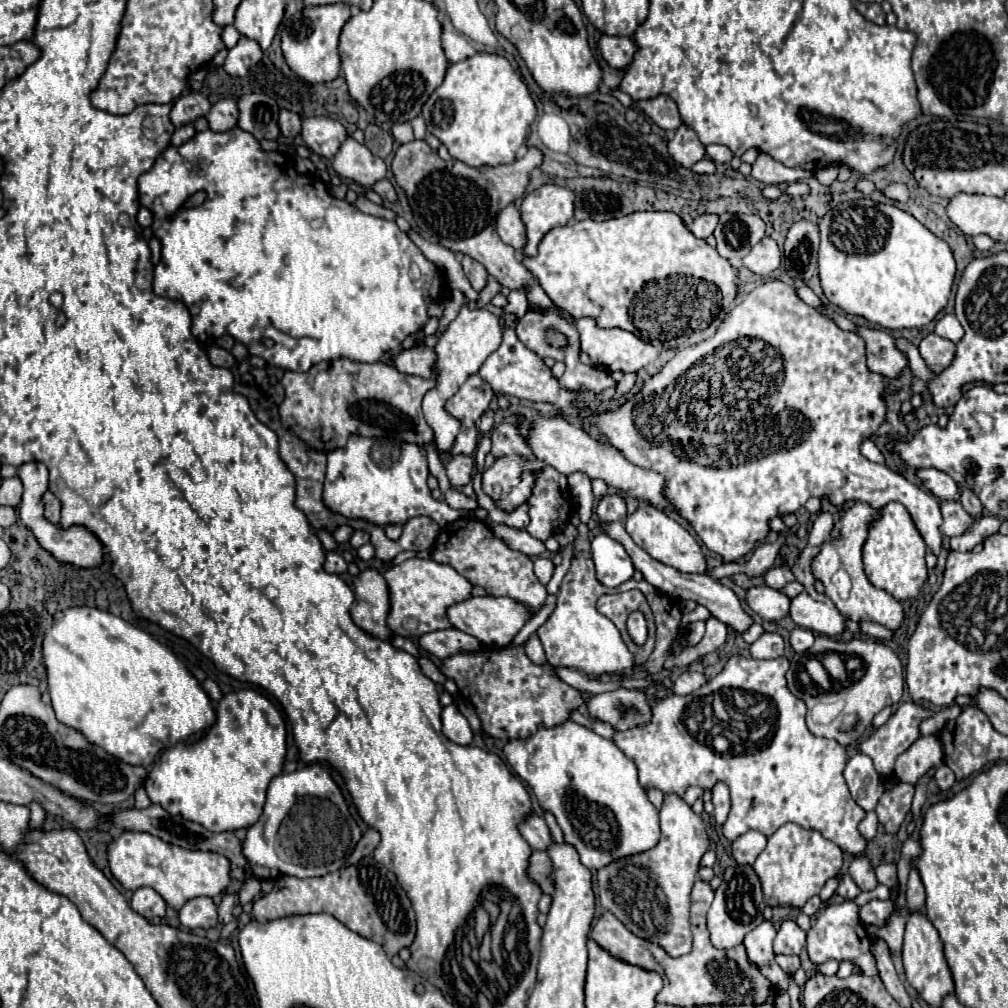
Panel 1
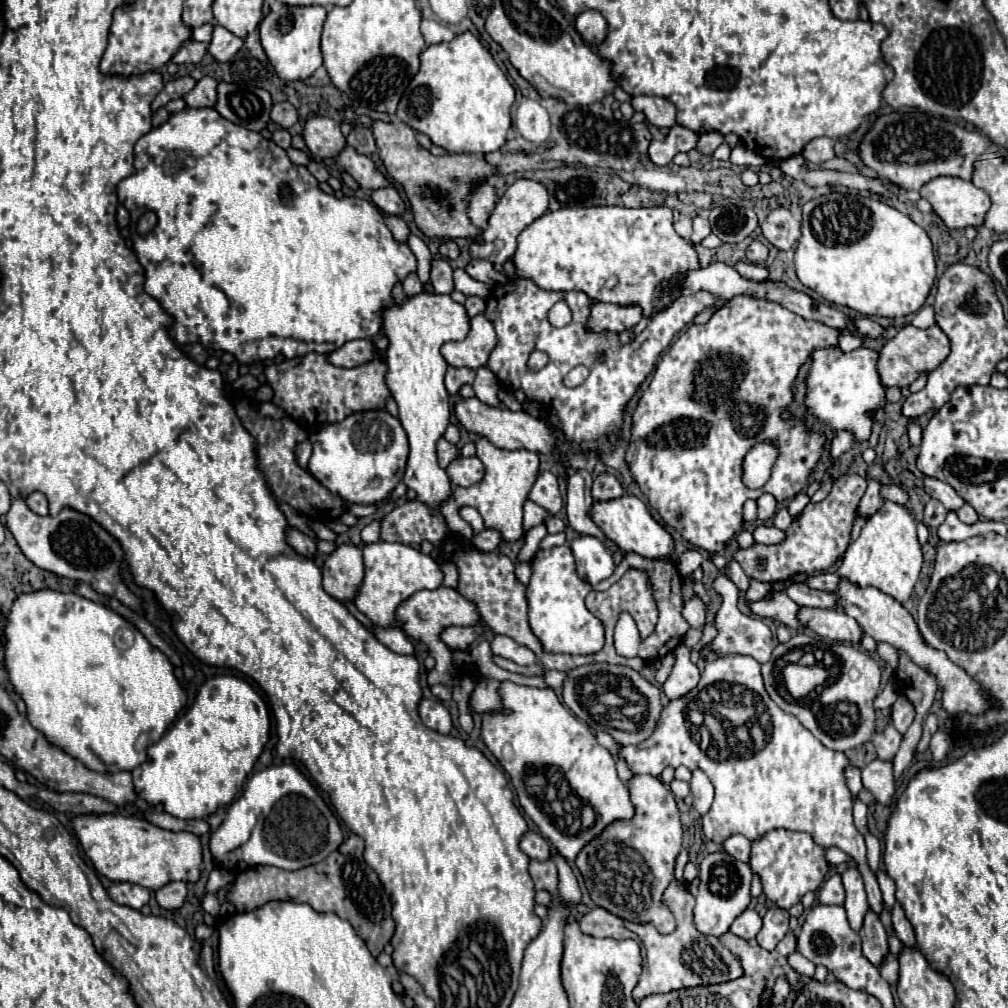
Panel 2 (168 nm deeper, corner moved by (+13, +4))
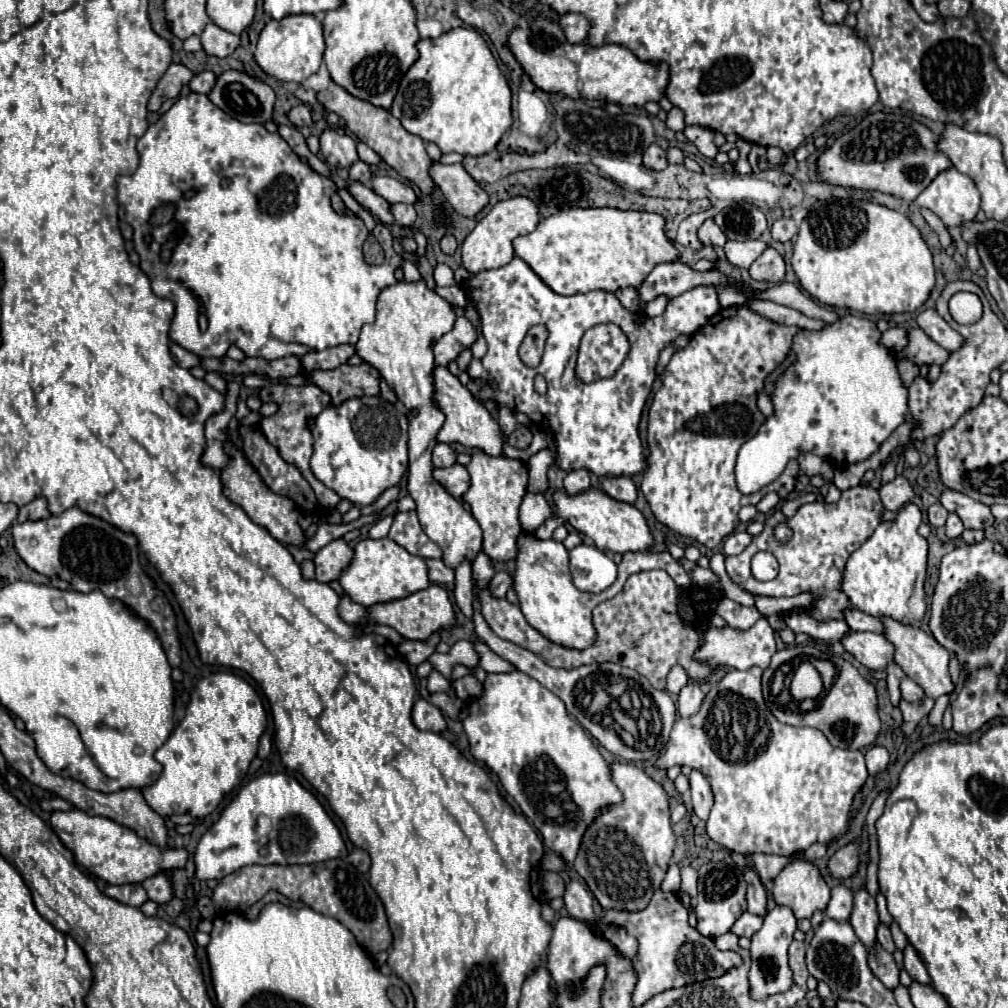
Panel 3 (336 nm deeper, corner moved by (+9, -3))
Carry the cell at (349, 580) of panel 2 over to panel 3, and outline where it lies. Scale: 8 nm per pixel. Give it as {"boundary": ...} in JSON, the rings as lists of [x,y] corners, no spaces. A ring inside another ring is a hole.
{"boundary":[[[333,539],[325,547],[321,547],[315,557],[315,579],[321,583],[329,583],[339,579],[339,573],[349,565],[353,557],[353,549],[343,539]]]}

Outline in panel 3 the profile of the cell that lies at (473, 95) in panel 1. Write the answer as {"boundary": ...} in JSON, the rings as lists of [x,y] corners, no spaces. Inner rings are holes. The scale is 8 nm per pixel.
{"boundary":[[[457,27],[435,39],[419,39],[417,51],[419,59],[403,75],[389,109],[393,117],[397,117],[409,133],[435,143],[443,153],[455,151],[461,155],[483,155],[493,151],[501,135],[511,127],[511,89],[483,35],[475,29]]]}

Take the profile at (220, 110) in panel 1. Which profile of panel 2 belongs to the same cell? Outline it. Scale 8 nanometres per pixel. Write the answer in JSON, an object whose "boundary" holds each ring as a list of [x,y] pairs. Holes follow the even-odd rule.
{"boundary":[[[209,76],[201,78],[195,84],[195,90],[191,90],[191,94],[187,94],[185,98],[189,108],[215,108],[217,102],[217,82]]]}

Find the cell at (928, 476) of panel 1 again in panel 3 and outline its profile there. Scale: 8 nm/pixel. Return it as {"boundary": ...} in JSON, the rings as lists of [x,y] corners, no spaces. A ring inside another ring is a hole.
{"boundary":[[[945,491],[939,501],[947,511],[955,511],[967,529],[985,529],[989,527],[989,519],[991,519],[991,525],[995,523],[995,517],[991,515],[987,505],[973,501],[963,493]]]}

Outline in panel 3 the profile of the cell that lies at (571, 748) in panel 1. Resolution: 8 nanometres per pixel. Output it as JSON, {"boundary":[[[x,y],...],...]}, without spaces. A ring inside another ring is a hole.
{"boundary":[[[519,669],[511,673],[487,673],[483,695],[467,703],[467,717],[461,723],[469,739],[469,753],[499,777],[507,795],[513,797],[521,813],[541,833],[545,847],[561,855],[567,863],[573,863],[587,825],[599,815],[601,807],[619,803],[621,793],[611,781],[609,763],[601,757],[585,729],[569,717],[563,701]]]}

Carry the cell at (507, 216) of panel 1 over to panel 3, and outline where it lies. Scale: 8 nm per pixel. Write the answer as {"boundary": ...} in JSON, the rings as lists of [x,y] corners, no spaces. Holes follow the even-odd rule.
{"boundary":[[[433,161],[429,167],[429,177],[443,191],[445,199],[465,217],[475,217],[489,201],[487,193],[463,169],[461,163],[443,165]]]}

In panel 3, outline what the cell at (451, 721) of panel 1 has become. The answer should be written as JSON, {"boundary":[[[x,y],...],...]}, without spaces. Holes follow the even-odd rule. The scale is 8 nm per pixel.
{"boundary":[[[417,699],[417,701],[415,701],[411,719],[413,719],[415,727],[421,729],[421,731],[441,733],[441,731],[447,729],[447,723],[445,723],[441,711],[439,711],[435,705],[431,705],[429,701],[425,701],[425,699]]]}

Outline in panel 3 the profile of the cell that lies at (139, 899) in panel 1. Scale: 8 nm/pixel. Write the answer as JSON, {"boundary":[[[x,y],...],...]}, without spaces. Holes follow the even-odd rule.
{"boundary":[[[139,883],[109,885],[105,889],[105,895],[111,897],[111,899],[115,899],[115,901],[119,901],[119,903],[131,905],[131,907],[141,907],[147,901],[147,893],[145,893],[145,889]]]}

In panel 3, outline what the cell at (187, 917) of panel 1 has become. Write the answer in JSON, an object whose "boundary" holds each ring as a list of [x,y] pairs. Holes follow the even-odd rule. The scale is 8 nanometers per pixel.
{"boundary":[[[157,873],[157,875],[149,877],[149,879],[145,879],[141,885],[147,891],[149,899],[159,903],[159,905],[167,903],[173,897],[173,885],[171,885],[171,881],[163,873]]]}

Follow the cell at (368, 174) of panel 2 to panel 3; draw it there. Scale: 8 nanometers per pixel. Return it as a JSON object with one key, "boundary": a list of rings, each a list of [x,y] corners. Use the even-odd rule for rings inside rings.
{"boundary":[[[375,177],[371,181],[371,185],[391,205],[395,205],[395,203],[411,203],[411,205],[415,205],[417,203],[417,193],[413,191],[413,187],[403,183],[403,181],[397,181],[393,177]]]}

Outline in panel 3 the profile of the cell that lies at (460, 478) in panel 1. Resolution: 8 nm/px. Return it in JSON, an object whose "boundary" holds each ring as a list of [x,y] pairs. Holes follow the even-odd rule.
{"boundary":[[[437,443],[433,447],[433,465],[435,467],[451,467],[451,465],[455,465],[455,451],[447,443]]]}

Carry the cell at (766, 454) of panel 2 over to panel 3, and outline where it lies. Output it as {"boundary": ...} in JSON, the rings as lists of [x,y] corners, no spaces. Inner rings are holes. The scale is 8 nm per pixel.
{"boundary":[[[843,315],[839,321],[829,323],[819,331],[799,329],[793,337],[793,353],[795,363],[777,377],[775,391],[771,393],[773,415],[767,417],[759,431],[739,449],[735,477],[743,495],[757,493],[761,487],[775,481],[783,473],[785,465],[805,451],[833,461],[835,467],[861,463],[881,447],[907,415],[911,415],[907,405],[907,387],[897,371],[895,355],[881,345],[877,323],[857,315]]]}

